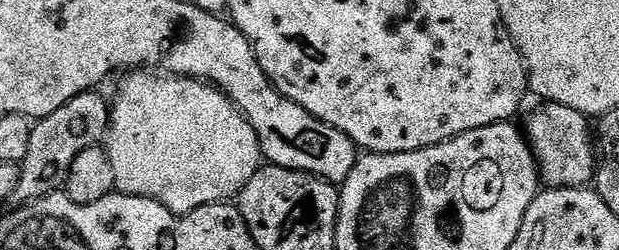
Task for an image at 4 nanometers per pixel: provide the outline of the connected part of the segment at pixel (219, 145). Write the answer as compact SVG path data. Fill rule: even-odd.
M134 70L129 74L123 75L122 78L122 85L118 88L118 97L112 100L110 130L107 132L104 141L106 153L109 154L110 161L112 162L114 187L117 191L122 192L125 196L143 196L144 198L158 200L174 215L187 216L189 212L194 212L205 204L221 204L233 201L238 193L244 190L246 183L258 173L258 169L263 167L264 157L260 142L256 138L256 130L252 130L250 123L242 117L241 110L224 93L218 91L213 84L181 76L155 74L150 70Z

